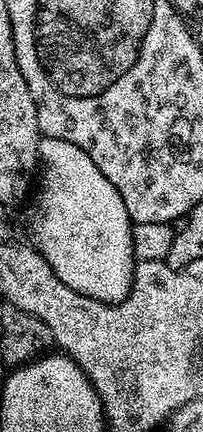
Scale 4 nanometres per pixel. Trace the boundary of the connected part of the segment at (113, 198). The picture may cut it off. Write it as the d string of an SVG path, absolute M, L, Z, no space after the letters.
M41 136L40 159L38 162L38 188L35 190L36 202L32 205L32 238L31 244L50 263L54 275L70 287L70 291L78 291L78 295L86 295L90 299L115 303L121 301L132 286L132 227L134 222L128 218L126 203L122 203L122 195L94 167L94 159L82 151L82 147L74 147L74 143L66 143L66 139L54 139Z

